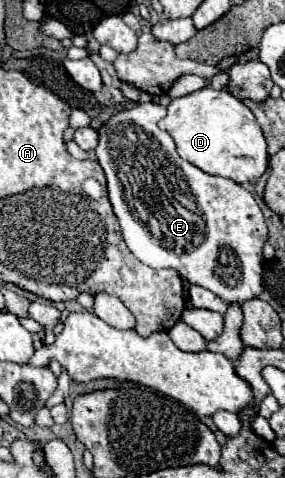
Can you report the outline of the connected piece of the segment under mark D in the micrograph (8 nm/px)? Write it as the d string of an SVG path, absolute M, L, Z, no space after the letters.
M208 85L196 93L172 99L166 117L160 119L160 129L166 129L172 135L182 159L208 175L220 175L236 183L250 183L266 171L266 139L256 117L242 101L224 89L216 91Z

